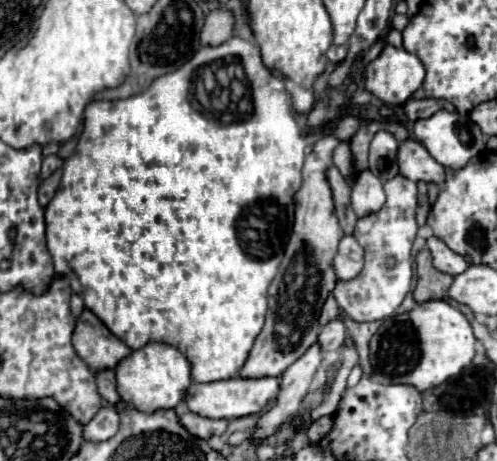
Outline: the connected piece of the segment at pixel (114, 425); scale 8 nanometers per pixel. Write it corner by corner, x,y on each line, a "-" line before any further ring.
105,405
97,415
83,427
85,441
107,441
119,429
119,411
111,405

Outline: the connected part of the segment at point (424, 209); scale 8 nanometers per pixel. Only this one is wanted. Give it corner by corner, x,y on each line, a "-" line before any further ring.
419,181
417,185
419,185
419,195
417,195
417,199
419,199
419,205
417,205
417,225
421,227
427,221
427,215
431,211
431,203
427,199
427,183

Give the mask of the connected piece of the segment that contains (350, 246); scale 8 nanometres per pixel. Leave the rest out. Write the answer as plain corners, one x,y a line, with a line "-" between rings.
347,235
341,239
339,253
335,255
333,267
335,267
337,279
343,279
343,281
357,277
357,273
363,269
363,249
355,237

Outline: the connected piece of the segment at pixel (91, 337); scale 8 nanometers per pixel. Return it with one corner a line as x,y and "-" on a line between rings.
85,309
77,319
73,347
91,371
115,369
119,361
131,355
131,349
121,339
113,337
113,333
109,333
109,329
89,309

